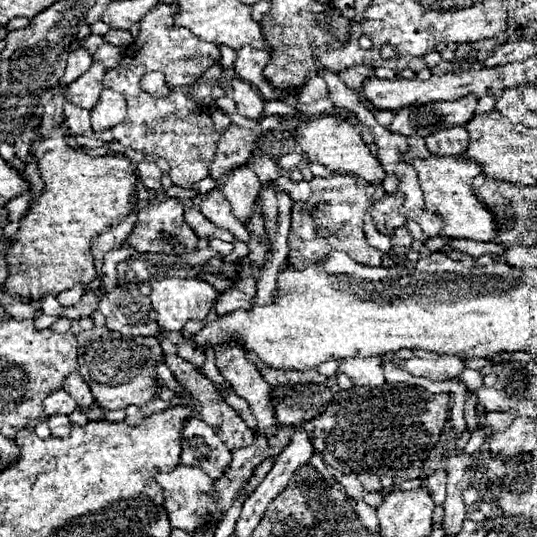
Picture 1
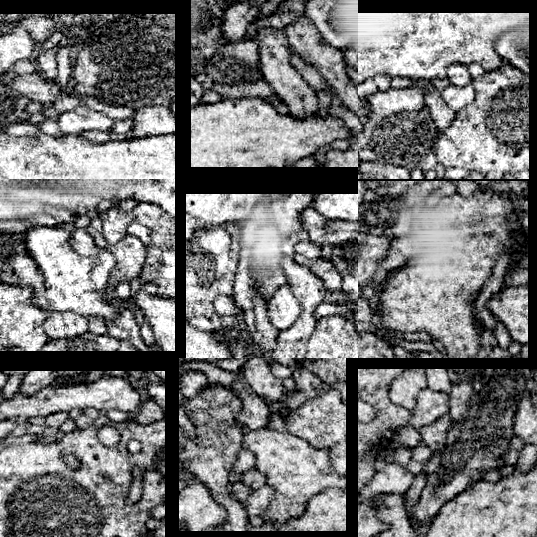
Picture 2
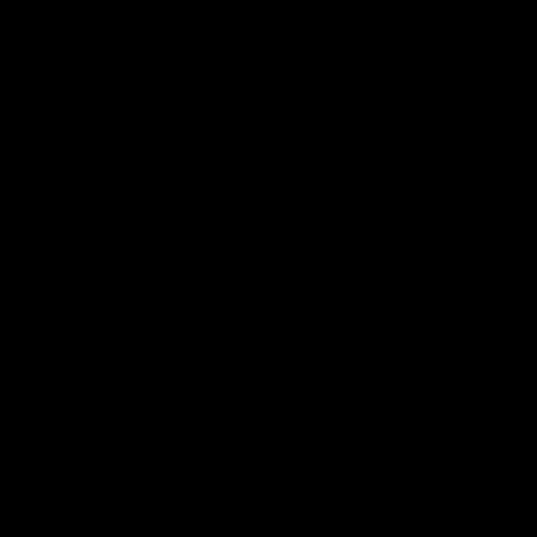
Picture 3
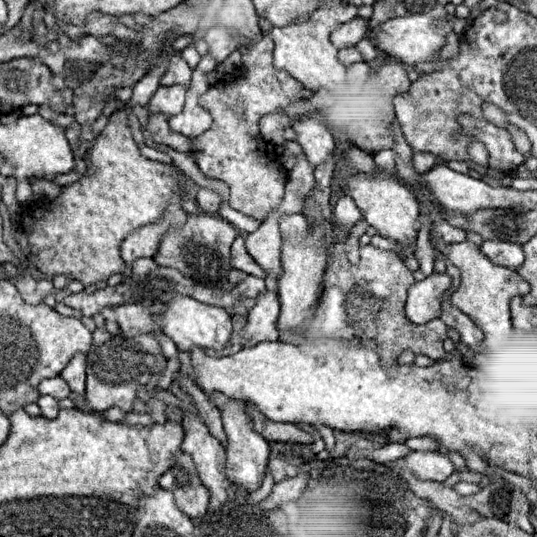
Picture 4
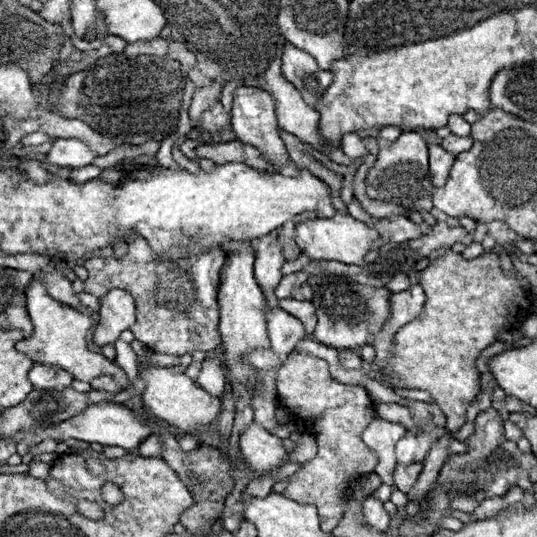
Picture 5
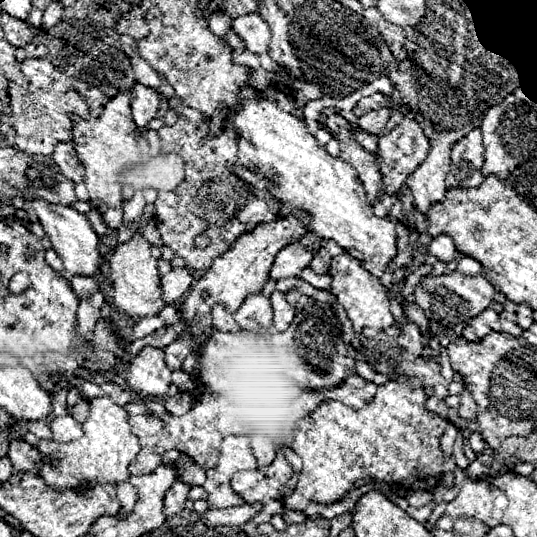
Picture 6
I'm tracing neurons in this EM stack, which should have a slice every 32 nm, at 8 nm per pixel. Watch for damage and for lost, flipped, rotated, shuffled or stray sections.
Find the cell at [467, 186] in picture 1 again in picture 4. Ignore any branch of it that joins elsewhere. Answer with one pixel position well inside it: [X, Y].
[485, 289]

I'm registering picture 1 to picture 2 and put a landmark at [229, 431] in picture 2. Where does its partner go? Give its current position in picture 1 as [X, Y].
[273, 42]

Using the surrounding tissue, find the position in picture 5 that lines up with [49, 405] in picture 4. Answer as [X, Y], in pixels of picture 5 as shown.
[458, 126]

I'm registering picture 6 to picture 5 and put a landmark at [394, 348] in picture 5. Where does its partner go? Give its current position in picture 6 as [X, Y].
[313, 407]

